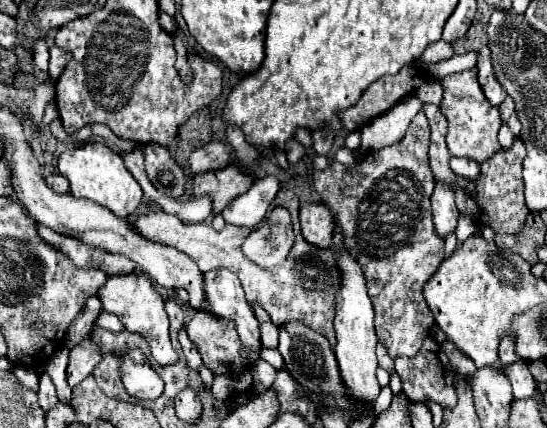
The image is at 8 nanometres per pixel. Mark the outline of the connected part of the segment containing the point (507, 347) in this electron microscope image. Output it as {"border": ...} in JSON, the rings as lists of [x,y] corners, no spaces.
{"border":[[[505,337],[505,339],[501,341],[501,345],[499,345],[499,359],[501,359],[501,363],[503,363],[503,365],[513,363],[513,361],[517,361],[517,359],[519,359],[519,357],[515,355],[513,337]]]}

